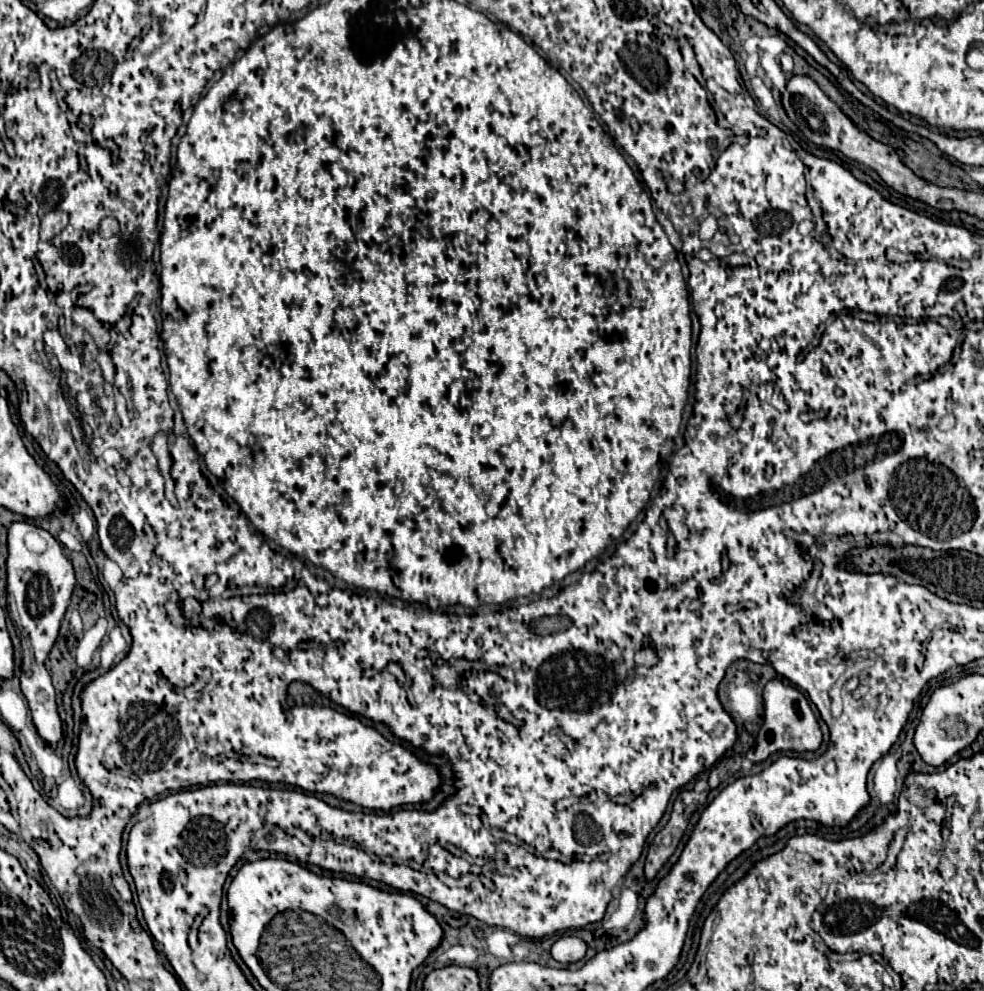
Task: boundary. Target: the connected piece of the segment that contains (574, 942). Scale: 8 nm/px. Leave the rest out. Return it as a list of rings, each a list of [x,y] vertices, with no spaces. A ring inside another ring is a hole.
[[[559,937],[551,947],[551,955],[559,963],[575,963],[585,957],[585,949],[585,941],[579,937]]]

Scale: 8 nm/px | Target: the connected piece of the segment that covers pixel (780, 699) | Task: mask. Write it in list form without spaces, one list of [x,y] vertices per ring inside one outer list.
[[[773,679],[763,689],[763,707],[765,707],[765,717],[763,717],[763,725],[759,729],[755,747],[745,755],[745,757],[751,757],[751,761],[763,761],[773,751],[815,751],[821,745],[823,735],[821,735],[819,723],[805,695],[799,689],[791,685],[783,685],[781,681]]]

